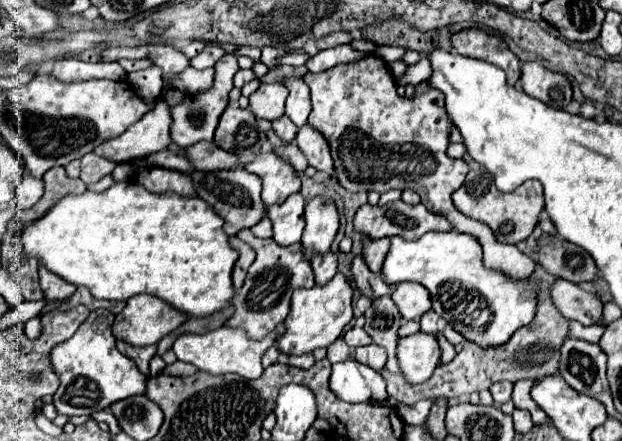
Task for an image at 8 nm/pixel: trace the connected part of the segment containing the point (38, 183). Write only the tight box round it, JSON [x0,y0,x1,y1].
[16,173,44,211]

